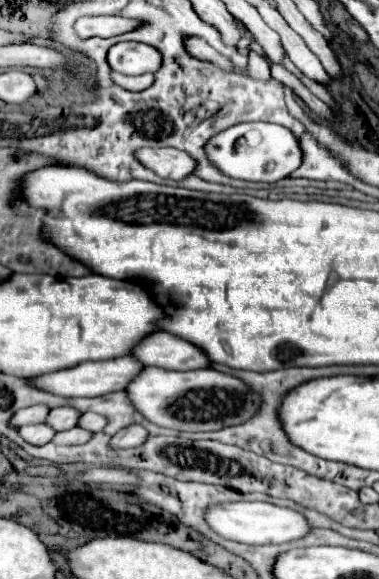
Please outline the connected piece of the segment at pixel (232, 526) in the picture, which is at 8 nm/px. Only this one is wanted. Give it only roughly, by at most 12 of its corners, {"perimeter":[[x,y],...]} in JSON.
{"perimeter":[[218,503],[204,511],[220,537],[252,545],[300,539],[310,525],[272,503]]}

